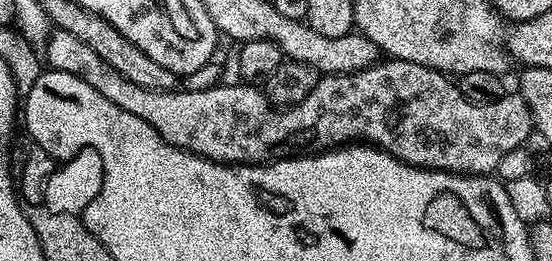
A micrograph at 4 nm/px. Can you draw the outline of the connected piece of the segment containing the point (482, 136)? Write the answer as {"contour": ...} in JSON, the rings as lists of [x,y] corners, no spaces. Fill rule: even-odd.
{"contour":[[[53,28],[50,33],[43,56],[52,71],[83,78],[87,86],[99,90],[107,102],[115,102],[119,110],[127,110],[127,114],[143,118],[143,122],[150,124],[171,146],[217,164],[268,164],[291,156],[328,152],[331,148],[364,142],[390,152],[395,158],[416,168],[433,168],[436,172],[452,172],[459,176],[484,176],[496,173],[499,162],[511,150],[522,147],[525,139],[535,132],[531,110],[519,94],[506,94],[495,102],[476,104],[462,94],[460,87],[446,73],[406,60],[385,58],[358,72],[322,75],[315,90],[311,90],[303,102],[275,106],[260,87],[249,82],[222,82],[211,89],[194,92],[155,92],[152,88],[135,86],[135,82],[123,78],[115,66],[107,66],[107,62],[103,62],[103,58],[99,58],[99,54],[95,54],[95,50],[91,50],[91,46],[87,46],[87,42],[77,35],[67,34],[67,30],[62,28]]]}

